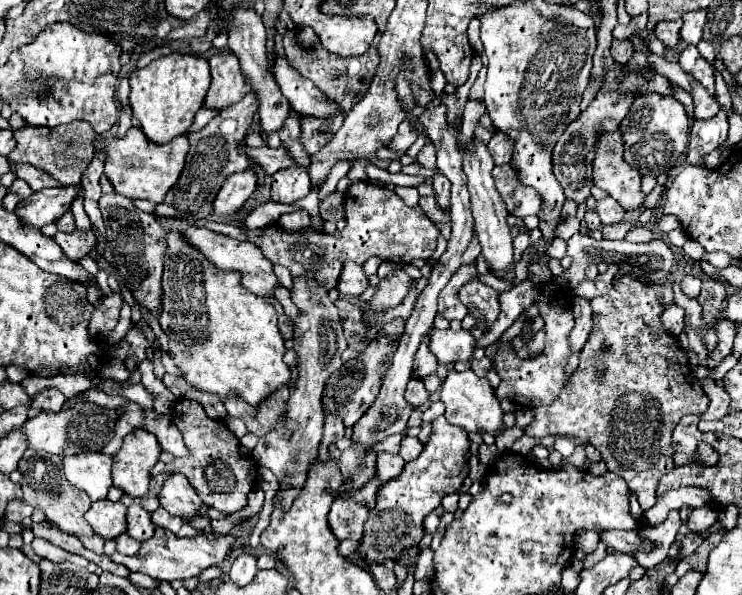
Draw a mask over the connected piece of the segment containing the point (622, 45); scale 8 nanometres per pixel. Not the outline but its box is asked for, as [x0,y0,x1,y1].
[611,40,633,64]

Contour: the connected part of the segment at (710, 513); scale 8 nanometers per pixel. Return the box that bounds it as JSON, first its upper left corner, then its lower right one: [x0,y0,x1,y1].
[689,506,717,532]

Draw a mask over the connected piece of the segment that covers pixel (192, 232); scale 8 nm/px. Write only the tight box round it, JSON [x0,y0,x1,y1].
[179,226,279,296]

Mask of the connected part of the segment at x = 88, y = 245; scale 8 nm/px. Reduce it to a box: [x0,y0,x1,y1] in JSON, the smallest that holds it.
[53,232,95,262]

